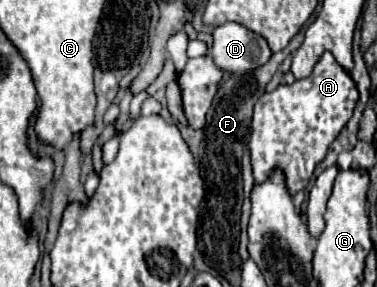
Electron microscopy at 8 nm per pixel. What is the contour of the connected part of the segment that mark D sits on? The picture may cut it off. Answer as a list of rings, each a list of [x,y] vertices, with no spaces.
[[[235,21],[215,27],[213,39],[211,57],[223,71],[245,73],[267,63],[273,55],[263,35],[255,35]]]

